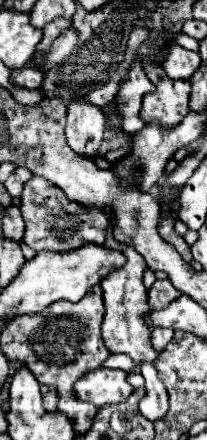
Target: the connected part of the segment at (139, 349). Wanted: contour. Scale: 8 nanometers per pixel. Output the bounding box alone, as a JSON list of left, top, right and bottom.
[101,224,159,366]

